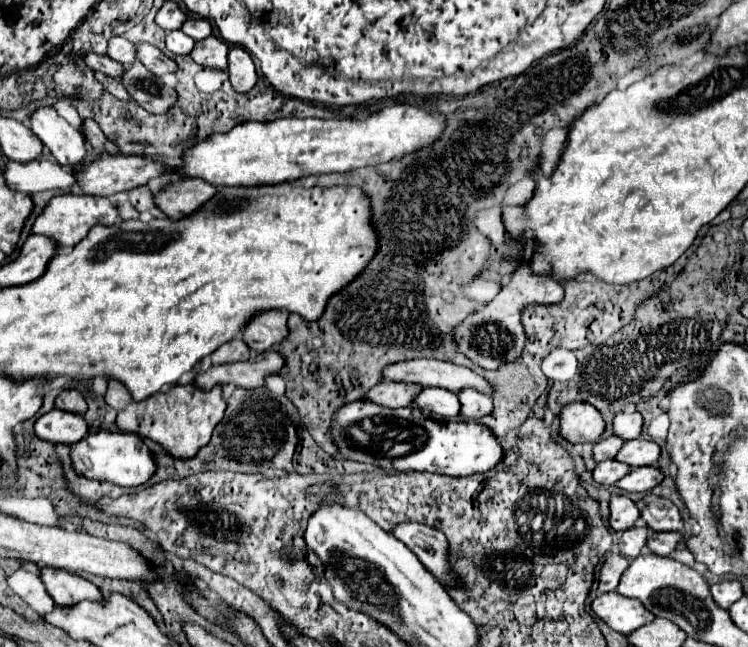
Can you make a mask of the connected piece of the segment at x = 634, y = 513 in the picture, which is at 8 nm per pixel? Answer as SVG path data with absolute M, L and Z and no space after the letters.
M611 496L611 516L609 524L613 530L623 532L639 520L637 504L627 496Z

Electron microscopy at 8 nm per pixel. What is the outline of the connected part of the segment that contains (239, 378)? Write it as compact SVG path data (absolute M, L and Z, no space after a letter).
M267 350L251 356L247 362L211 366L205 372L199 372L193 380L193 386L207 392L217 384L235 384L237 388L259 388L267 374L277 374L283 368L283 356L279 352Z

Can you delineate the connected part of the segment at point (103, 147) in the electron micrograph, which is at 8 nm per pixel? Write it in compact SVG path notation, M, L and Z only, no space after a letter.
M85 120L85 132L83 132L83 134L85 134L87 142L89 142L93 148L97 148L99 152L107 152L107 154L119 154L119 152L121 152L111 140L105 138L103 130L101 130L93 120Z

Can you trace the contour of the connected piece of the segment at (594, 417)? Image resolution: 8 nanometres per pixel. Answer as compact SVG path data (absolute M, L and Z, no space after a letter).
M585 402L569 404L561 410L561 436L573 444L597 442L605 432L605 420L595 410L595 406L587 406Z

